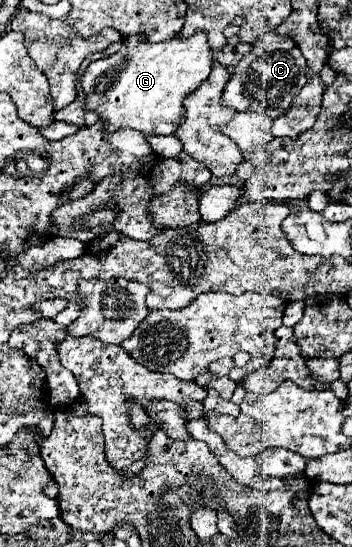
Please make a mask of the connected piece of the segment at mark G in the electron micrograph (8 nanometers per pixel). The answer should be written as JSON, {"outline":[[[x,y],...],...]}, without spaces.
{"outline":[[[204,34],[186,40],[172,38],[158,44],[140,42],[136,36],[124,38],[122,48],[116,54],[90,62],[82,74],[80,86],[86,94],[84,108],[104,122],[104,132],[108,134],[122,128],[134,128],[146,136],[174,134],[184,122],[184,96],[208,78],[212,62],[212,50],[208,48]]]}

